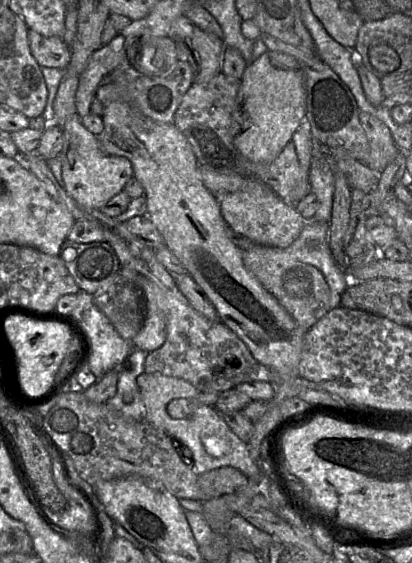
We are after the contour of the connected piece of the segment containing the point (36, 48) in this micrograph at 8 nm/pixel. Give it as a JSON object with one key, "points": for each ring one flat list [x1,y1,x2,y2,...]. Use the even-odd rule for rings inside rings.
{"points":[[29,29,30,51,41,67,65,70,71,62,71,49,61,37,46,37]]}

